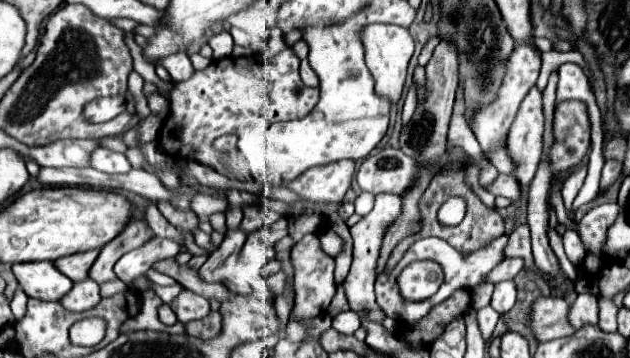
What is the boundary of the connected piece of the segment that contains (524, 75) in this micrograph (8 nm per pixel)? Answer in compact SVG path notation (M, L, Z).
M516 44L511 57L507 59L505 65L505 77L503 83L499 87L497 99L491 105L479 107L473 113L473 121L471 121L471 131L477 137L481 149L485 153L489 153L491 163L497 167L499 173L511 173L515 169L515 163L511 161L511 157L507 155L505 147L499 145L499 141L503 141L503 135L507 133L507 129L511 127L511 121L515 119L515 113L518 112L520 103L527 95L529 90L536 84L540 68L542 65L541 57L537 49L533 49L531 45Z

